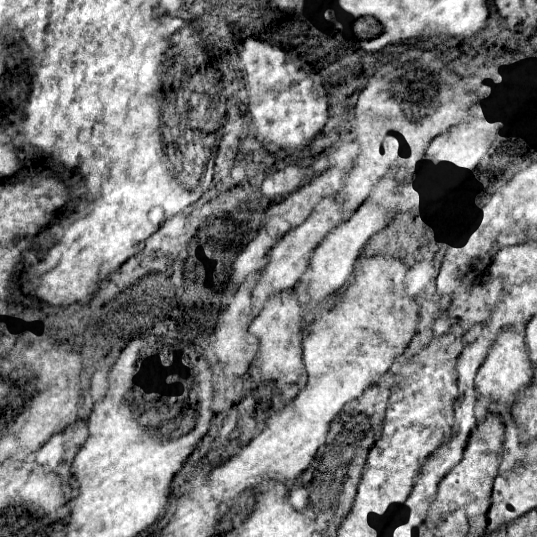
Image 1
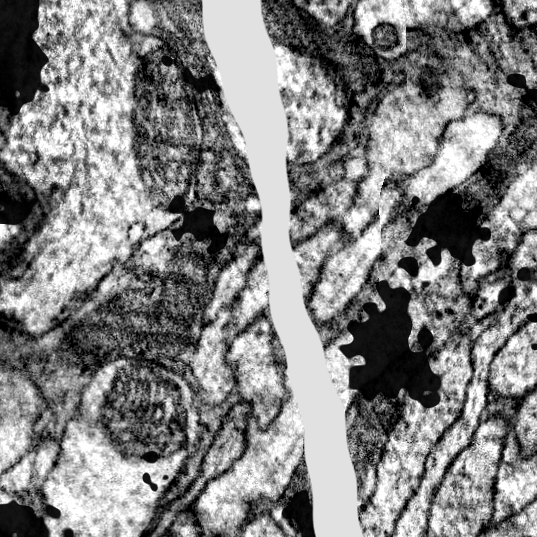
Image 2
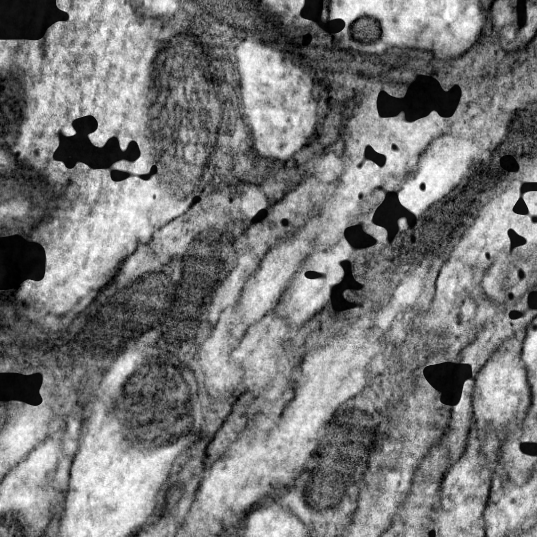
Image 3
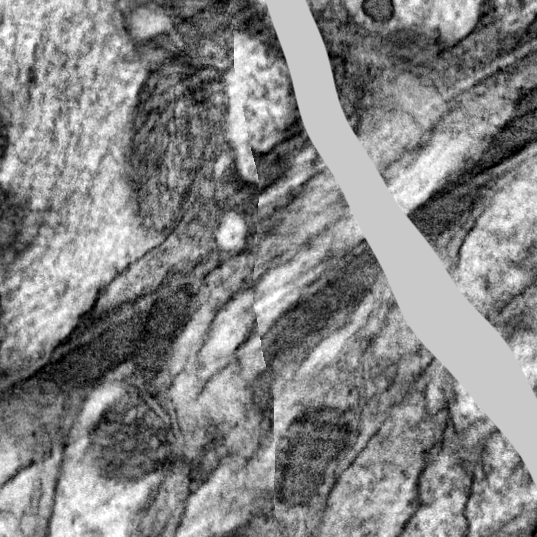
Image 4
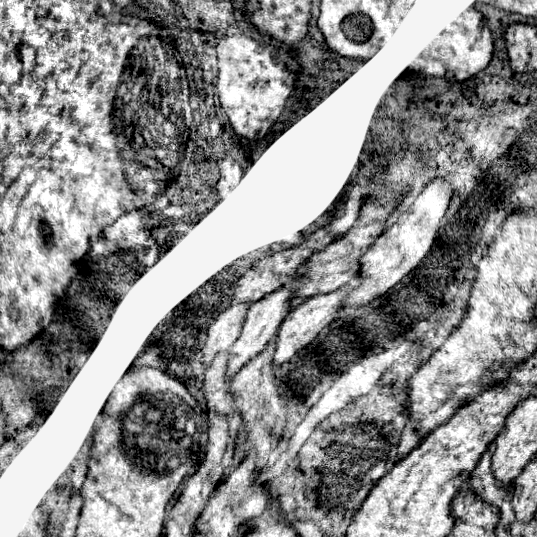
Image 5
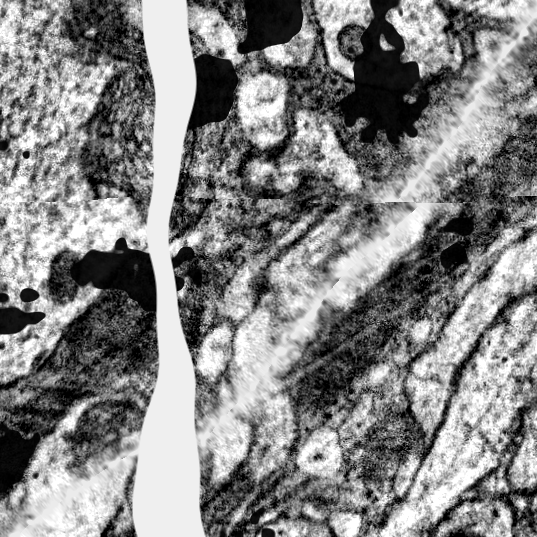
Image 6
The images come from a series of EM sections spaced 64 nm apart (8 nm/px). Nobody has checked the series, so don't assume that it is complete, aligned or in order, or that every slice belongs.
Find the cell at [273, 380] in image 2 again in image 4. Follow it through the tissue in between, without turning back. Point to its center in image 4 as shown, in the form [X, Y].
[226, 398]

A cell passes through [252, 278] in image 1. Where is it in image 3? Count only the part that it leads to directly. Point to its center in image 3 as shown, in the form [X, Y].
[221, 379]

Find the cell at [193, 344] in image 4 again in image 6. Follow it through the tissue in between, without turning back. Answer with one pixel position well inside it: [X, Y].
[214, 356]

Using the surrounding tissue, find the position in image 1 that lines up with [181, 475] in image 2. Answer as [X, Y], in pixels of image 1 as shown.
[187, 461]

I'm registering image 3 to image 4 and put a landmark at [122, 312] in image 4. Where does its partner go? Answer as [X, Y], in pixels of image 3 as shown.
[146, 281]

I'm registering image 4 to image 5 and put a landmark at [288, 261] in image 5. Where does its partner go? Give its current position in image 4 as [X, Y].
[236, 271]

